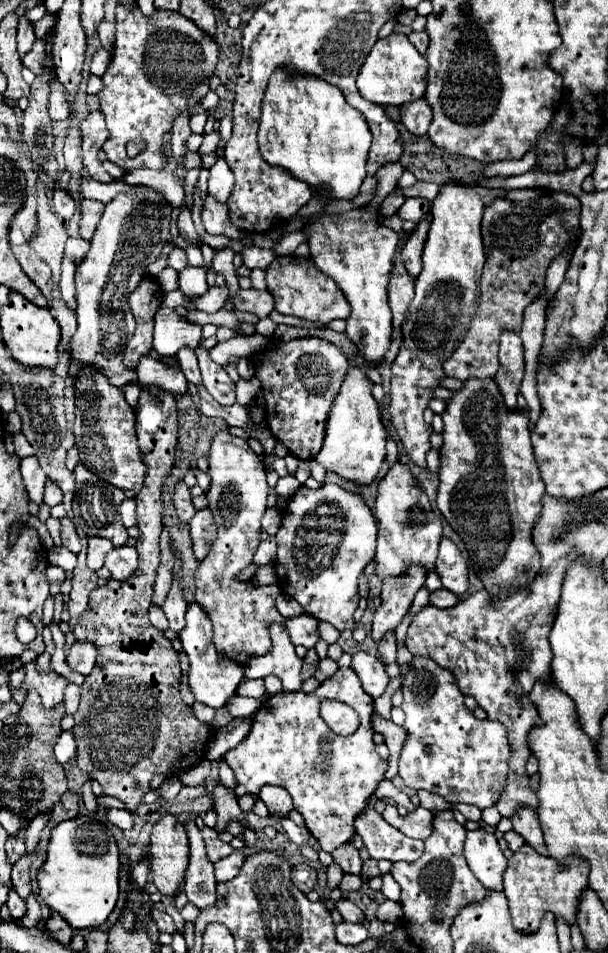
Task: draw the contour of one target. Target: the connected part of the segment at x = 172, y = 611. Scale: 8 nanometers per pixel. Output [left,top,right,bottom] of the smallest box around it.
[164,581,186,633]

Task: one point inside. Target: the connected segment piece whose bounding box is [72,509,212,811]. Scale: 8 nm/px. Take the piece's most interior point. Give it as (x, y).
(131, 724)

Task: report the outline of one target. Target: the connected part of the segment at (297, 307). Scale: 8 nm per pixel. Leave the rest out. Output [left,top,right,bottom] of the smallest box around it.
[266,257,350,323]

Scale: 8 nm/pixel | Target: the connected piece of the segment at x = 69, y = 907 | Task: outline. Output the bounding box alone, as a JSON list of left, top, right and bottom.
[38,815,118,929]

